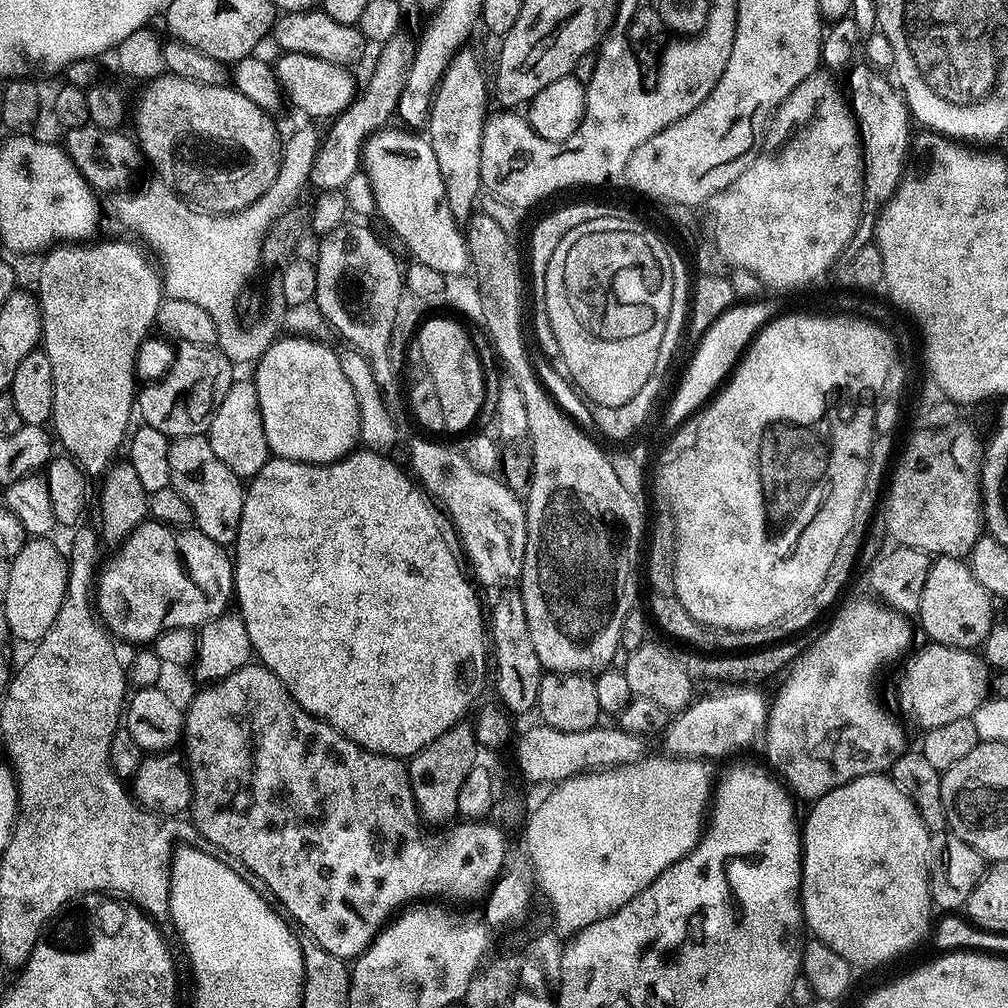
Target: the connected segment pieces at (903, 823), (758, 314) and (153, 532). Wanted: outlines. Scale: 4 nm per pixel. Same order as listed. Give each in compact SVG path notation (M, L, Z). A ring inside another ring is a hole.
M891 775L854 778L820 796L809 808L808 822L802 826L800 878L802 920L807 931L809 928L815 939L842 954L853 966L884 964L902 955L908 944L918 943L927 932L929 935L934 905L928 855L933 837L914 802L892 781Z
M753 300L732 305L703 334L664 416L666 427L678 427L694 410L704 402L706 404L728 378L751 343L752 337L773 317L774 311L772 312L771 306L764 301Z
M148 518L124 537L119 547L120 553L104 569L99 569L94 584L95 591L100 591L99 615L113 637L121 636L132 644L138 644L136 646L144 646L166 630L203 626L215 616L223 615L229 607L234 596L233 561L221 545L206 538L199 528L173 526Z

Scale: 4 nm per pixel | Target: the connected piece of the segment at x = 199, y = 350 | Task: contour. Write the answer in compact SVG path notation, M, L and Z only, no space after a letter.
M180 344L176 348L176 357L170 370L160 380L145 383L138 392L138 416L145 424L154 426L154 430L162 430L170 438L178 436L198 436L208 431L208 423L212 420L217 406L226 398L226 390L230 390L234 379L234 365L224 357L219 347L194 346Z

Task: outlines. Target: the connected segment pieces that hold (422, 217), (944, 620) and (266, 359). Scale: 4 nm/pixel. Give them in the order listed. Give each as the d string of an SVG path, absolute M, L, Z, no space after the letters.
M384 126L372 133L362 145L362 171L368 176L373 196L376 199L378 216L381 216L398 235L404 244L413 252L415 259L421 264L443 272L456 269L469 270L464 267L464 253L460 238L455 233L454 214L450 214L450 206L446 202L446 190L442 182L442 174L438 170L438 158L434 158L432 144L423 135L403 127Z
M942 556L935 563L928 568L924 588L918 594L920 614L925 628L937 644L965 650L979 649L994 627L992 593L986 591L963 559Z
M314 338L277 339L255 365L254 383L262 410L262 426L266 430L269 453L282 460L297 460L303 464L335 464L357 447L360 439L358 398L342 374L340 357Z

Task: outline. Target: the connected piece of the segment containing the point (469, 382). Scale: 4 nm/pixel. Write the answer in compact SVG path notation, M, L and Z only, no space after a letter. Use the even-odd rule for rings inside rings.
M436 314L419 325L414 344L420 347L423 371L430 377L434 390L438 392L438 403L442 406L444 427L450 433L467 433L472 423L480 416L484 404L484 372L480 360L472 356L468 360L468 332L456 320L447 320L447 315Z

